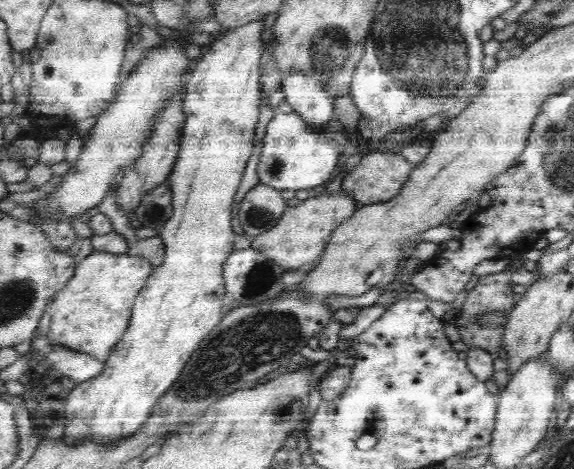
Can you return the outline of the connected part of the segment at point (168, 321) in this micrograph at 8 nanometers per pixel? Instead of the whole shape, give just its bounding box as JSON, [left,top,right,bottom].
[64,17,264,446]

